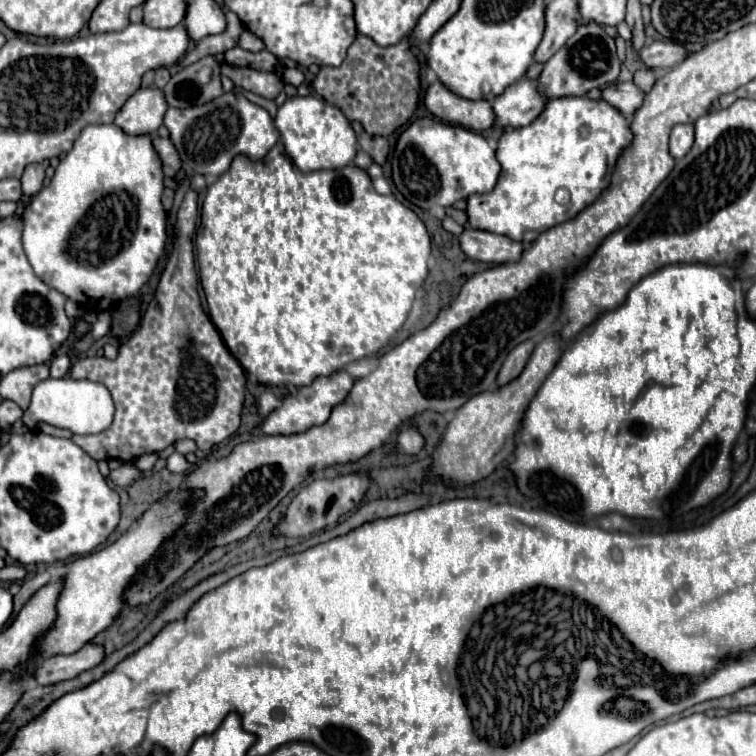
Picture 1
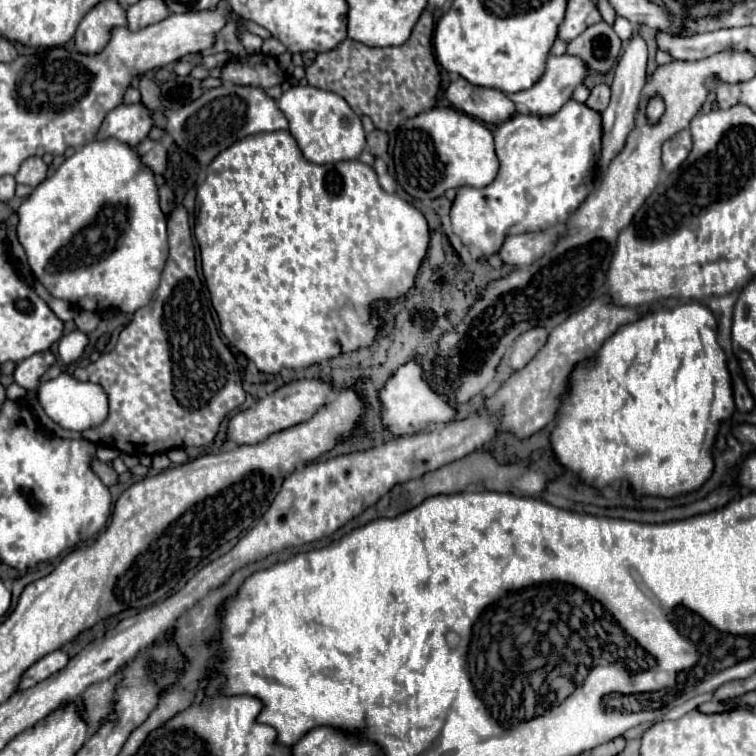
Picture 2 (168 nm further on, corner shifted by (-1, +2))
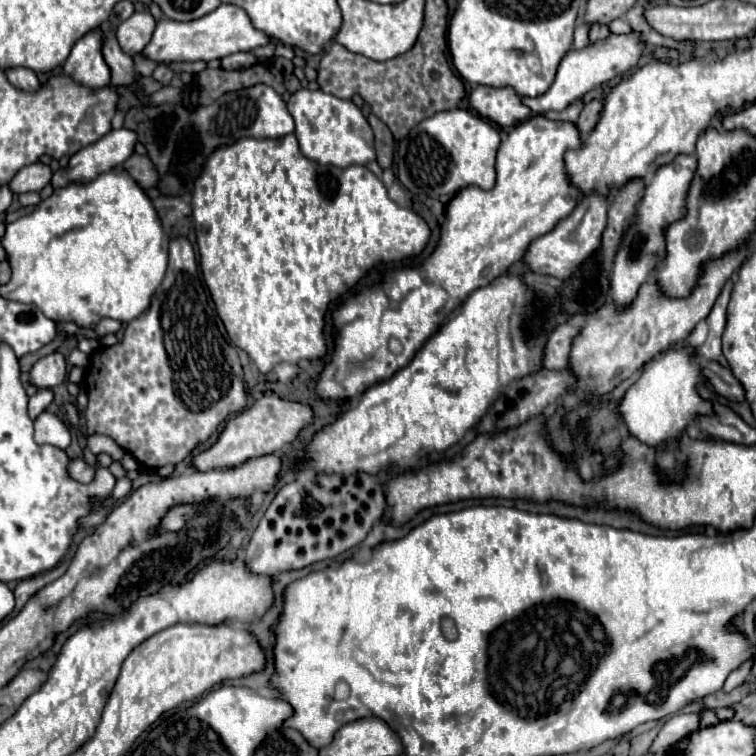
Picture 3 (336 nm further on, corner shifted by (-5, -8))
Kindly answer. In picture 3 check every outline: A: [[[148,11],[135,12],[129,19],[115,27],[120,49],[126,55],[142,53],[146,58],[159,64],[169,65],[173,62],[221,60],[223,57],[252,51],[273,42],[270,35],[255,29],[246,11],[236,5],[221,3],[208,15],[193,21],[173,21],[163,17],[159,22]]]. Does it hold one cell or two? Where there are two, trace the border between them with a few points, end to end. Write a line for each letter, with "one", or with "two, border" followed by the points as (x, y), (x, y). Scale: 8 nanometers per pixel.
A: two, border (157, 22), (149, 42), (142, 52)

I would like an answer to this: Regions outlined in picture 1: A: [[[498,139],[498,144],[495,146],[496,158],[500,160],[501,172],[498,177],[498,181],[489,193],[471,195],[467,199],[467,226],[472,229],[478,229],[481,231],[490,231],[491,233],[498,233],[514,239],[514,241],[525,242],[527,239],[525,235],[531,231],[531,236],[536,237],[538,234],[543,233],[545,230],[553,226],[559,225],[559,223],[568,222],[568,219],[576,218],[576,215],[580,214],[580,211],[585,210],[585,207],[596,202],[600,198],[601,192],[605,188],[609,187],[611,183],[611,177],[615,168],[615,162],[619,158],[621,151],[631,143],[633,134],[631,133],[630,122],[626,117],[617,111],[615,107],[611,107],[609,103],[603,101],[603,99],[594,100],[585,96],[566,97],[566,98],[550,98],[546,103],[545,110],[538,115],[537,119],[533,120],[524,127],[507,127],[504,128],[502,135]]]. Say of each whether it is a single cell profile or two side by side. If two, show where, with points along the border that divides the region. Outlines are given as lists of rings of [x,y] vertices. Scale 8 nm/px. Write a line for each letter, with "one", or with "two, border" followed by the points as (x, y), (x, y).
A: one

